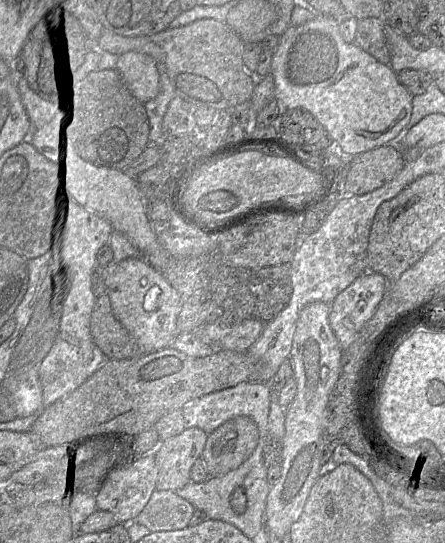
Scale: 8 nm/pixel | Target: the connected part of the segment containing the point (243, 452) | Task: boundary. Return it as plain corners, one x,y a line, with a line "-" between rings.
248,416
229,419
208,435
201,455
210,477
237,469
252,454
259,442
259,431

